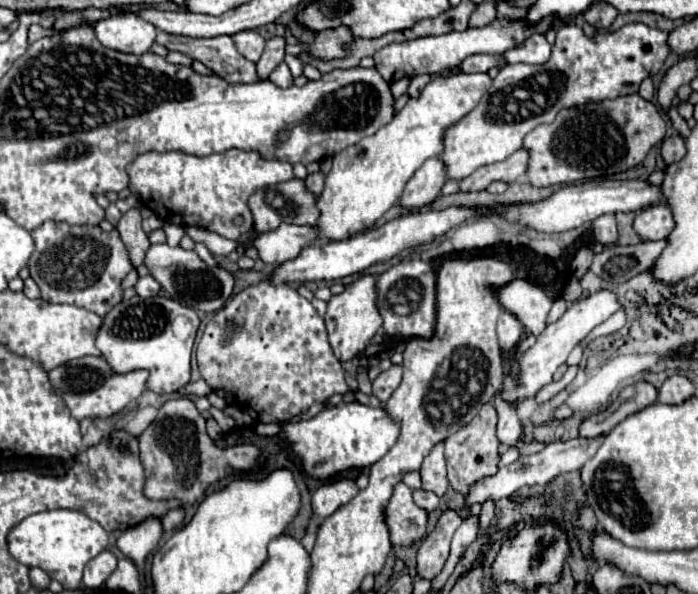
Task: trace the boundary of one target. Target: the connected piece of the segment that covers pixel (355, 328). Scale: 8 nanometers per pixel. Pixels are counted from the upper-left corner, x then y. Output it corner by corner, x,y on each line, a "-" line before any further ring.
376,275
360,277
358,281
348,285
344,293
334,295
328,301
328,311
324,317
328,329
328,341
334,349
334,355
342,363
358,357
380,327
380,313
376,313
376,279
378,279

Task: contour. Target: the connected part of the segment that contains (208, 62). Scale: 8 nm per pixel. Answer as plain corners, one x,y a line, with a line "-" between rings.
160,33
156,35
156,41
160,45
164,45
168,51
180,51
196,61
202,61
206,67
210,67
218,77
222,77
228,83
256,83
258,81
258,73
256,73
256,65
248,59
244,59
236,47
232,37
212,37
212,39
192,39
192,37
172,37
170,33

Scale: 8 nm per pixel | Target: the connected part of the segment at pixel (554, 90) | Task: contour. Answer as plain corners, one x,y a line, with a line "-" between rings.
632,23
624,25
622,29
614,33
598,33
594,39
588,39
578,25
562,25
556,31
556,43
552,51
552,61
544,65
506,65
498,77
494,79
492,87
482,95
480,105
472,109
468,115
464,115
458,123
446,129
444,133
444,151
440,153
440,161
446,167
446,177
448,179
464,179
470,173
474,173
482,165
490,165
496,161
504,161
510,157
514,151
522,147
522,139
538,125
542,123
552,123
556,113
564,107
572,105
584,105
588,101
602,101
602,99
612,99
628,93
636,93
642,79
654,77
660,67
664,65
668,57
668,45
666,45
668,35
660,29
652,29
642,23

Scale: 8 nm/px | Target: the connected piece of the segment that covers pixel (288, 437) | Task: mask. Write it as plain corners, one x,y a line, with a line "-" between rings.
342,403
322,409
312,419
284,423
280,437
300,457
304,471
314,479
330,479
348,469
362,469
380,461
396,443
400,425
396,425
382,407
374,409
362,403

